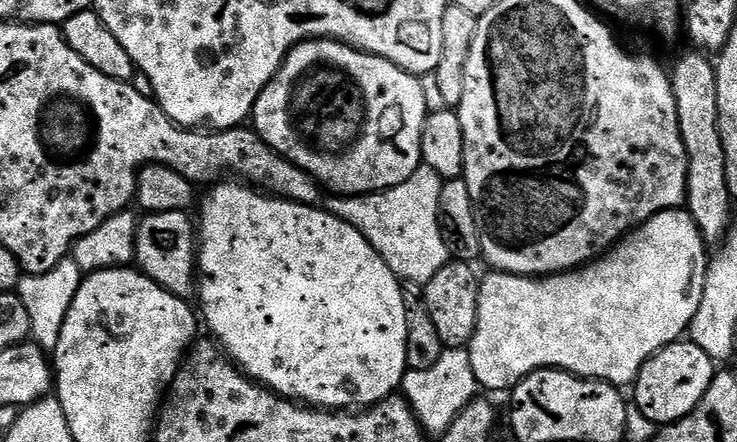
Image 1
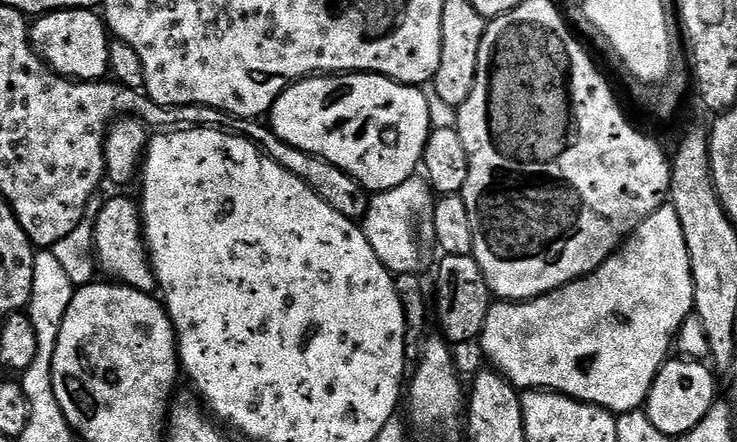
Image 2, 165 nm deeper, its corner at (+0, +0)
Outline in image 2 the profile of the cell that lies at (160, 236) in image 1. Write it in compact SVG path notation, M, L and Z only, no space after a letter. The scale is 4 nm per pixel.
M116 196L113 200L104 200L94 226L96 243L96 263L99 271L104 272L109 281L125 284L134 290L155 293L156 272L148 259L148 245L144 243L144 221L140 219L140 205L135 199L127 200Z

